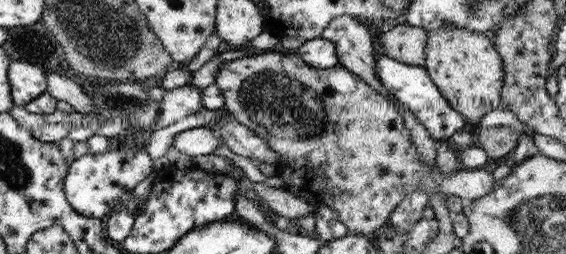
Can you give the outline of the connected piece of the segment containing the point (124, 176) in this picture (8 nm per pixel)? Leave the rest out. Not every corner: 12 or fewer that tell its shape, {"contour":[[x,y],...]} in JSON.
{"contour":[[147,147],[72,160],[66,198],[96,219],[147,179]]}

